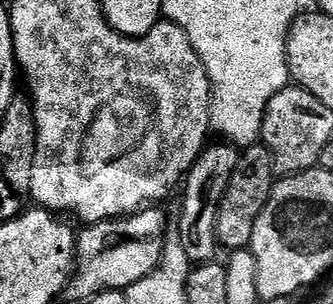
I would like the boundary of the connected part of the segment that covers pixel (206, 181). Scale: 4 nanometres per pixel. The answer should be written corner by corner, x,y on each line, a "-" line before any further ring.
217,141
204,147
204,151
198,156
198,160
188,169
183,179
184,203
180,206
180,243
186,248
186,256
189,263
199,264
210,262
217,257
218,243
216,240
216,220
218,208
224,198
226,188
230,184
230,176
234,176
234,164
238,164
240,150
237,147
223,141

